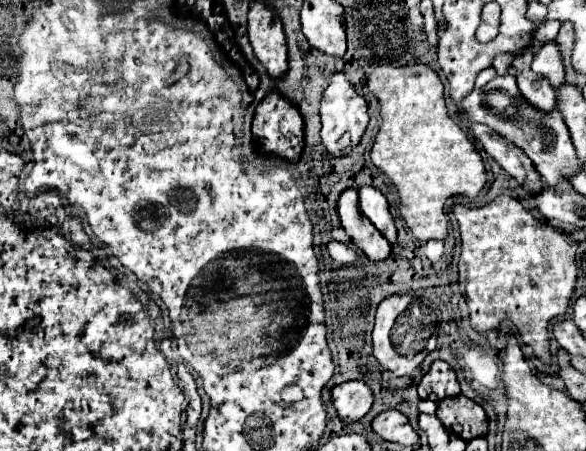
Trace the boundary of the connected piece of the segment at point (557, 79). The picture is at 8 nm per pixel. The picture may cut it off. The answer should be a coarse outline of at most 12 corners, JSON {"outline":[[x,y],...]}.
{"outline":[[543,43],[533,71],[549,77],[555,91],[565,81],[557,43]]}

